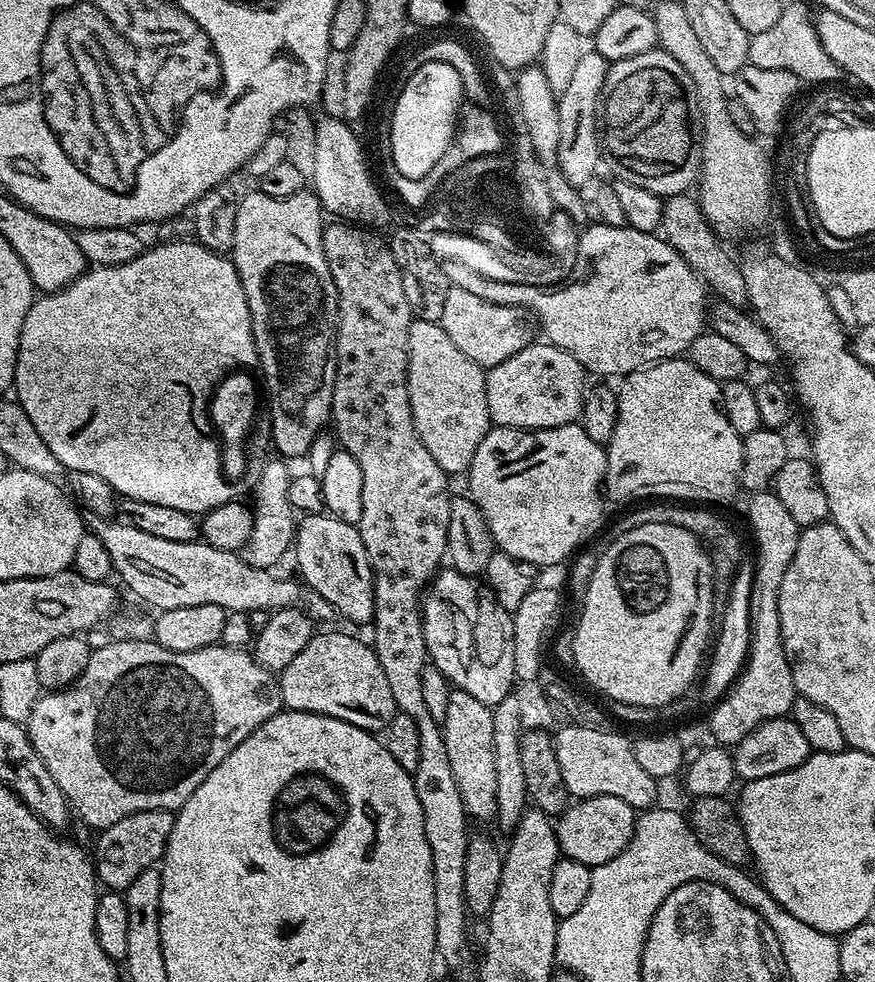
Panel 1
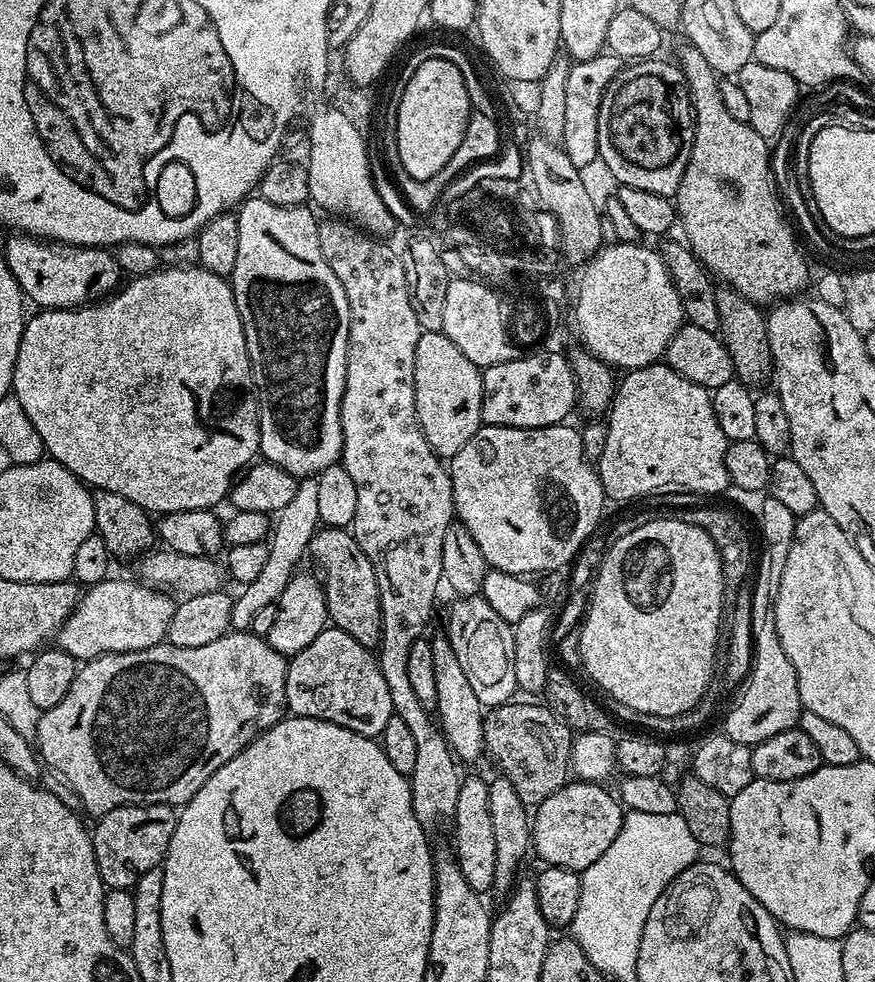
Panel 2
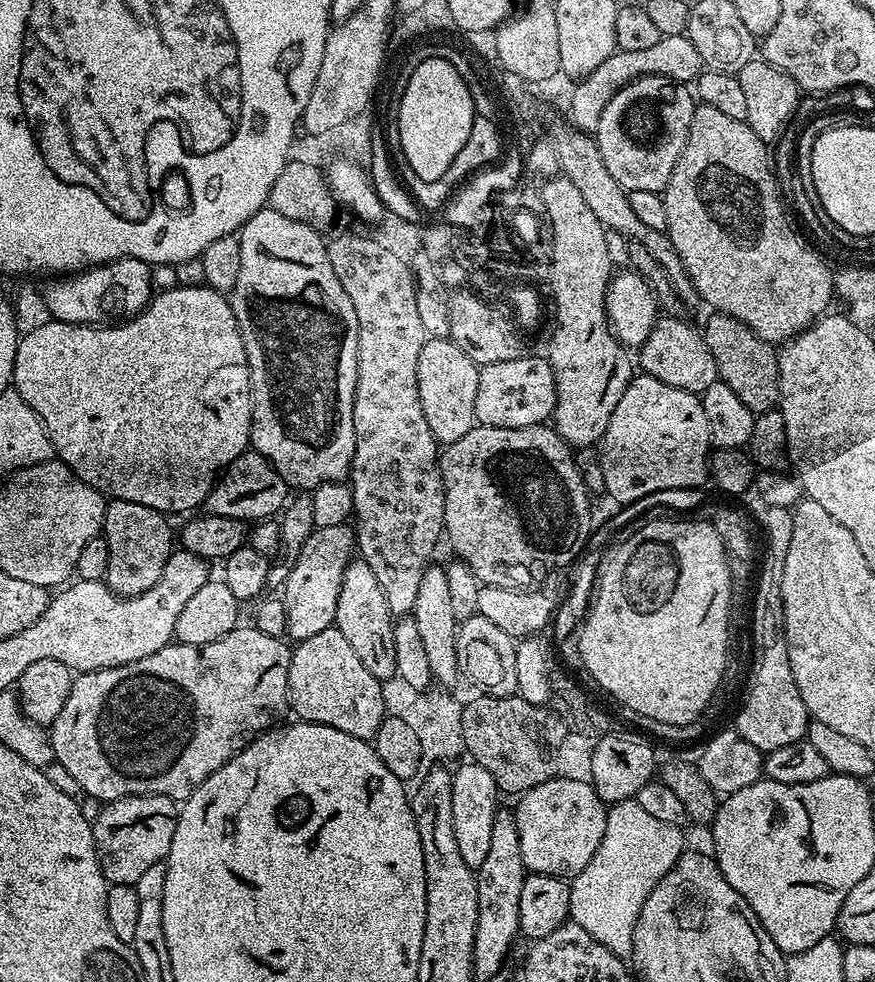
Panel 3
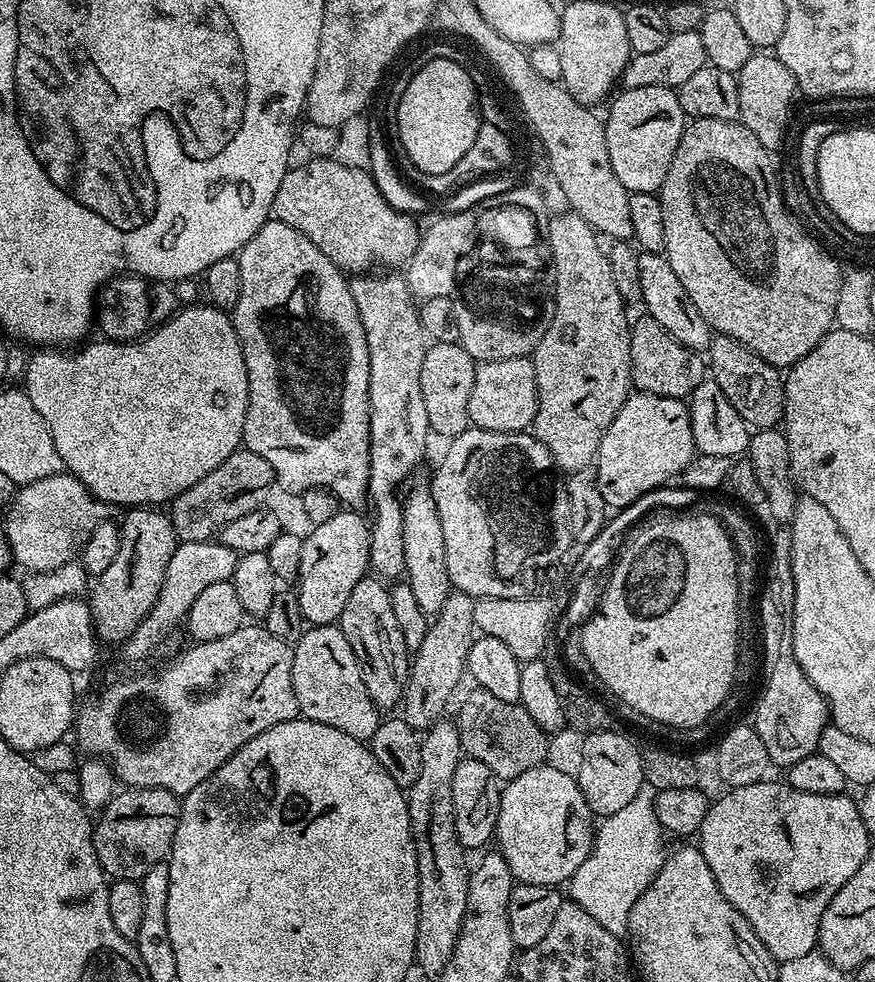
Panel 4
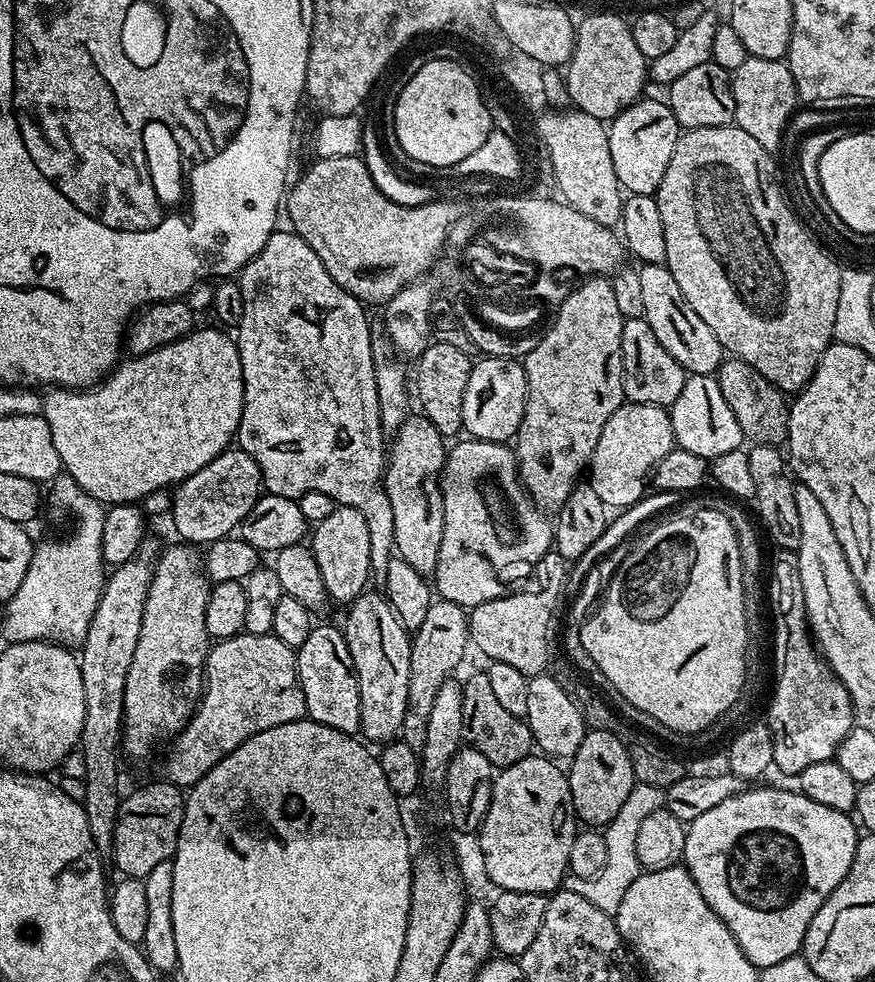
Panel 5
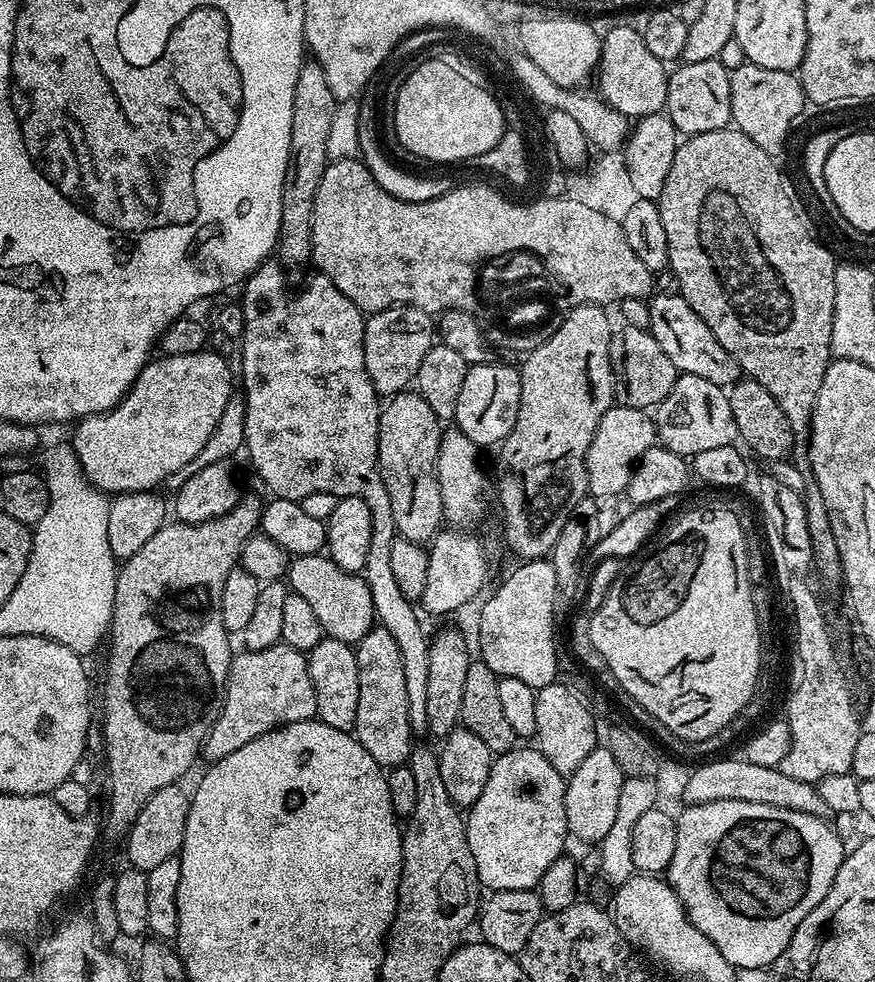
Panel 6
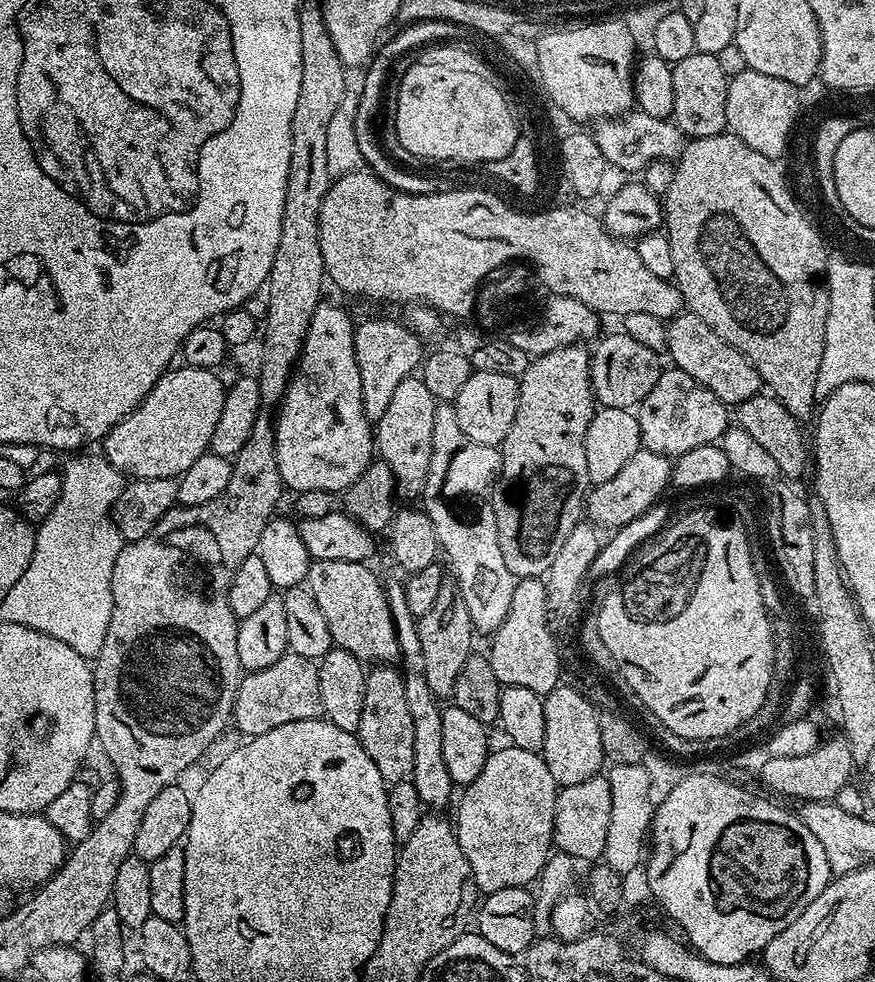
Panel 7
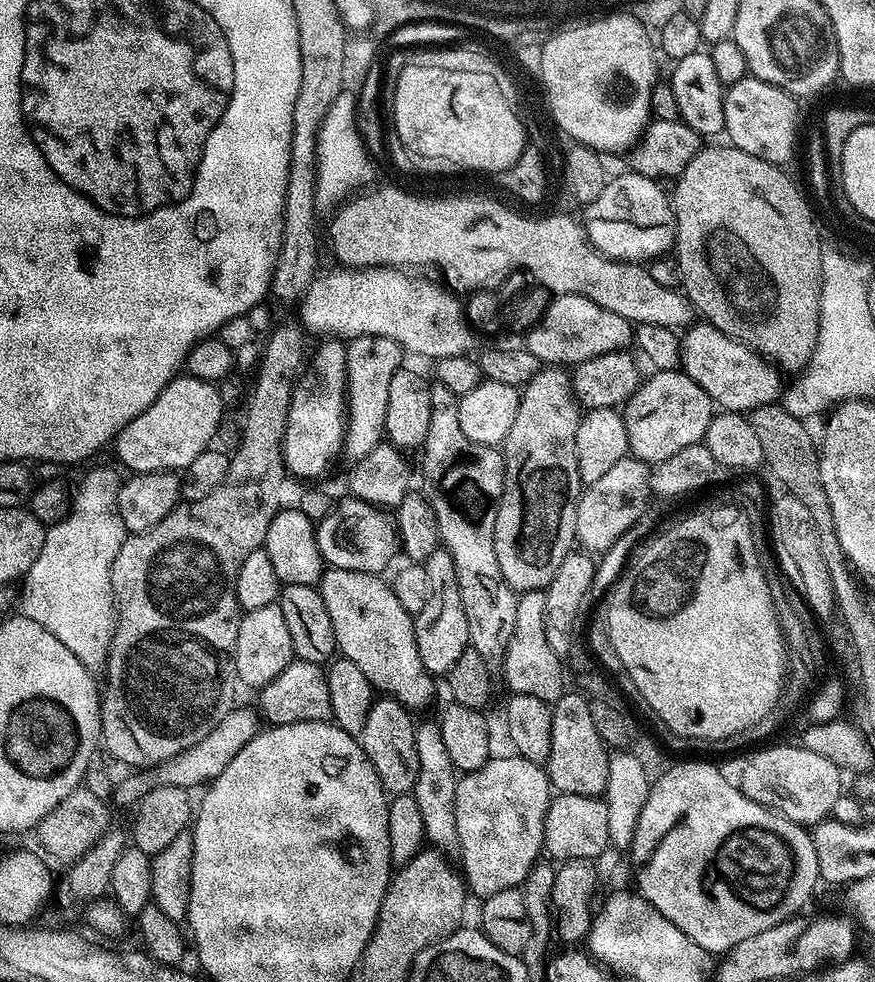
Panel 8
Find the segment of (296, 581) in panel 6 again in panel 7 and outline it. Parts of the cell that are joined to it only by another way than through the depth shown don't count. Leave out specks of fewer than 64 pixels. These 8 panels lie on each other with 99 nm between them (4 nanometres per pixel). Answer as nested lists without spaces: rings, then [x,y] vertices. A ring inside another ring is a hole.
[[[312,560],[308,565],[306,586],[314,594],[314,602],[322,606],[326,626],[330,626],[332,643],[342,650],[350,650],[362,662],[369,665],[392,664],[400,659],[400,647],[394,630],[394,618],[390,614],[385,585],[368,569],[364,562],[338,562],[337,560]]]

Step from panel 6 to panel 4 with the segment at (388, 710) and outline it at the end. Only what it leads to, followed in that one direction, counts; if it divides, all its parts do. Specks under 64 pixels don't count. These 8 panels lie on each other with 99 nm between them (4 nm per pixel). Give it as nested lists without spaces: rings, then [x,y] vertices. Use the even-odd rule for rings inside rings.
[[[372,574],[363,576],[350,593],[346,610],[342,610],[338,621],[342,634],[346,634],[346,642],[350,642],[350,650],[354,650],[354,658],[358,658],[366,694],[370,694],[381,710],[395,704],[397,707],[403,701],[410,667],[410,649],[402,642],[402,630],[398,630],[398,621],[394,619],[388,590],[389,585],[383,579]]]

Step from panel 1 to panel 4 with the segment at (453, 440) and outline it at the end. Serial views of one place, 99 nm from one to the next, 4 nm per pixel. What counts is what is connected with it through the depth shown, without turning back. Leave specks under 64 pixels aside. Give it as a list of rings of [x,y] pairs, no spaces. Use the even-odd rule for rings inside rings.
[[[429,343],[422,358],[422,399],[426,401],[426,418],[429,429],[443,438],[451,438],[462,434],[470,427],[468,407],[470,406],[470,390],[474,390],[474,374],[477,361],[455,344]]]

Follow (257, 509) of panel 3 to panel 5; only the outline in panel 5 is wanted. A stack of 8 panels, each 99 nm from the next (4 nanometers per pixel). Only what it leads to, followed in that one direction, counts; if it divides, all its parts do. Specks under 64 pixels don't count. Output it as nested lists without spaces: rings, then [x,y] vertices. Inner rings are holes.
[[[230,446],[214,462],[206,462],[198,474],[190,474],[190,478],[175,485],[172,494],[172,524],[181,536],[177,537],[192,546],[213,544],[215,540],[231,537],[259,502],[262,481],[258,462],[238,446]]]

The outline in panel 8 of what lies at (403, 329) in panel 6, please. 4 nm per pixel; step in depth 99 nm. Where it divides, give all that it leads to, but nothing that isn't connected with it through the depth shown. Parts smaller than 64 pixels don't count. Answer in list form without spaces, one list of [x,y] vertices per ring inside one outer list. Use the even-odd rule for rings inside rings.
[[[359,336],[346,344],[346,374],[348,375],[348,391],[346,393],[346,427],[342,443],[343,455],[349,456],[349,461],[361,460],[374,446],[385,439],[384,423],[386,422],[386,402],[390,402],[390,378],[405,363],[406,356],[400,344],[390,338],[381,336]]]

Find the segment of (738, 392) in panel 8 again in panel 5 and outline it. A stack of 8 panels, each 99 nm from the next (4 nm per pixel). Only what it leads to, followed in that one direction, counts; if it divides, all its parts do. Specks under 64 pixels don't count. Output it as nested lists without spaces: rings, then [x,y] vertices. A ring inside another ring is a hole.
[[[645,264],[639,269],[639,274],[642,282],[643,318],[650,330],[654,330],[654,338],[662,342],[662,347],[670,355],[678,358],[685,373],[694,376],[716,374],[726,359],[725,350],[718,338],[714,338],[714,330],[710,330],[710,326],[706,326],[706,322],[702,322],[702,318],[698,318],[698,313],[690,307],[690,302],[686,302],[678,282],[674,282],[674,274],[670,274],[664,264]]]

